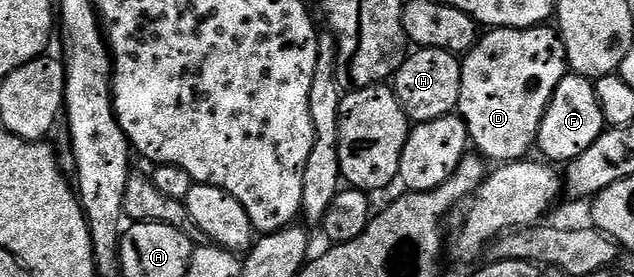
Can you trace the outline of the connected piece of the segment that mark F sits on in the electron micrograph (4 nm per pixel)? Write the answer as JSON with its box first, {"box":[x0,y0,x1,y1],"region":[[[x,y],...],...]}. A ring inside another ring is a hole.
{"box":[536,72,606,164],"region":[[[569,72],[562,78],[550,98],[549,108],[538,130],[536,147],[546,161],[553,164],[568,164],[581,156],[606,129],[604,114],[597,100],[594,83],[579,74]]]}

